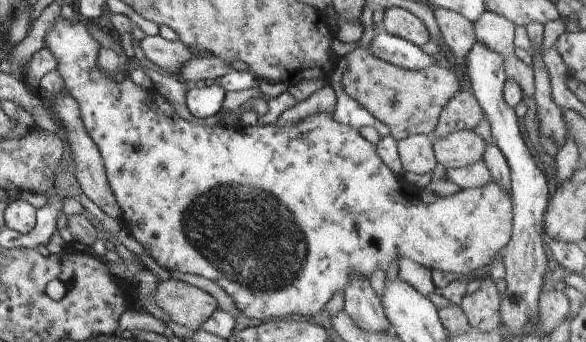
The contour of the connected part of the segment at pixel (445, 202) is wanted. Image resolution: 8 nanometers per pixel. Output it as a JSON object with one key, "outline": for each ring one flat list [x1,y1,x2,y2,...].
{"outline":[[59,17,54,22,54,26,46,30,44,34,44,48,54,56,55,70,62,78,62,86,64,86,63,94,78,104,79,119,84,125,86,134,98,149,106,180,122,212,119,222,121,227,140,244,144,254,148,254,148,263,154,262,154,268,161,266,169,272,188,272,202,276,210,282,216,282,230,296,236,310,242,312,244,316,262,321,268,318,310,320,324,308,324,304,333,294,344,294,344,288,350,276,362,276,369,280,372,271,380,267,386,272,390,263,395,260,398,262,400,258,410,258,416,264,428,268,429,271,435,268,442,272,468,274,489,264,506,246,511,236,511,198,494,180,490,179,490,182,482,188,460,189,458,194,452,194,452,196,438,196,426,189,416,188,403,176,394,174,382,163,376,154,376,144,364,139,359,134,358,128,336,122,333,119,334,110,306,116,300,122,286,127,277,124,267,126,256,124,253,127,246,127,241,123,228,127,221,124,198,126,194,122,187,122,180,118,172,108,172,104,155,90,144,90,134,85,126,76,120,82,116,82,112,80,112,75,102,74,102,70,96,66,96,54,101,46,90,36,84,22,79,17,77,20,64,20]]}

